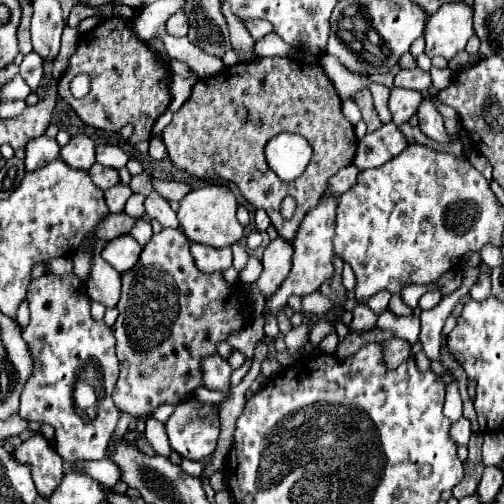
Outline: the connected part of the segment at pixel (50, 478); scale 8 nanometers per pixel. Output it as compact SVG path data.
M37 433L15 449L13 455L19 463L31 469L37 491L49 499L63 477L63 459L55 453L55 447L41 433Z

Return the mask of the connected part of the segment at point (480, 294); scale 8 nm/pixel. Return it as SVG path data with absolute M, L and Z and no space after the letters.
M483 275L479 277L479 281L471 287L469 291L469 297L475 299L475 301L483 301L491 295L491 281L489 281L489 275Z

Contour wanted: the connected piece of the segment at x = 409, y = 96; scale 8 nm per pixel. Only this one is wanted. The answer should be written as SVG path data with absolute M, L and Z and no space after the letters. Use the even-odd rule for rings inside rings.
M393 87L389 93L389 111L393 115L393 123L395 125L407 123L417 113L421 101L423 101L423 95L419 91Z

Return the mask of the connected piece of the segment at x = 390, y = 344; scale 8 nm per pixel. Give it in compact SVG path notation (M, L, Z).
M391 339L385 341L383 345L387 345L387 363L389 365L401 365L403 361L407 361L411 357L411 343L405 339Z

